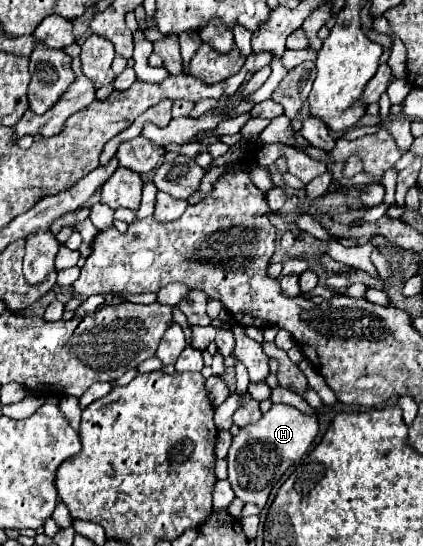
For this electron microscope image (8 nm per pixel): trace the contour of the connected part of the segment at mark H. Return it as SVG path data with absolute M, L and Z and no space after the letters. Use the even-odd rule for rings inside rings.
M273 403L267 413L261 415L257 423L249 423L239 429L229 447L227 463L229 463L229 483L235 495L245 503L255 503L259 509L265 507L273 485L281 479L281 475L301 459L313 439L319 433L319 423L315 415L305 415L291 405Z

